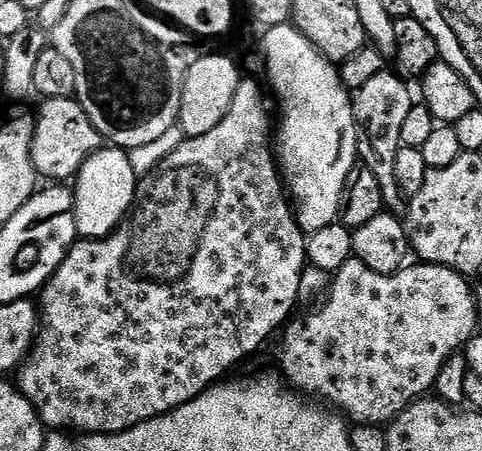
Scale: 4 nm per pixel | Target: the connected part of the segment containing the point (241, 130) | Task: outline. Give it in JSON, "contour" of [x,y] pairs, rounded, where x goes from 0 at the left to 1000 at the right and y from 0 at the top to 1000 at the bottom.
{"contour":[[[500,173],[498,195],[494,206],[485,206],[485,224],[469,259],[461,259],[461,268],[452,268],[436,295],[419,295],[419,304],[400,308],[384,306],[380,315],[288,399],[284,443],[247,503],[216,530],[166,530],[151,539],[129,588],[120,588],[116,603],[81,647],[87,723],[58,794],[39,816],[37,863],[58,882],[62,898],[71,898],[93,949],[139,951],[149,960],[185,965],[241,965],[247,956],[353,916],[459,847],[479,814],[496,809],[498,794],[519,794],[571,738],[573,725],[577,734],[608,705],[606,687],[614,670],[624,670],[622,634],[635,599],[635,521],[614,494],[577,377],[575,346],[568,341],[568,273],[556,266],[546,197],[523,175]]]}

